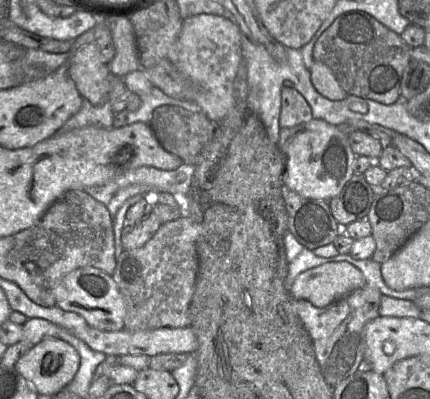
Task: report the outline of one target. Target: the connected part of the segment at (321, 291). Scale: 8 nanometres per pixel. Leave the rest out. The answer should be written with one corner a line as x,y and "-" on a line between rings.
339,261
301,272
288,291
293,300
307,300
316,307
325,307
364,285
364,276
357,267

